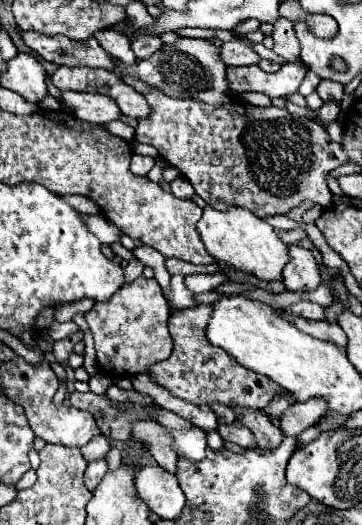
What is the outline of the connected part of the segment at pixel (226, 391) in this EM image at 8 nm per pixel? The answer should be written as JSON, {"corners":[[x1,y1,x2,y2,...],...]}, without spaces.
{"corners":[[195,306,187,310,173,310,169,316,169,332,173,338,173,354,149,368,149,376,169,390,173,396,193,402,193,404,225,404,225,406,243,406,243,408,265,408,279,392,285,388,269,380,267,376,255,374,233,356,223,352,223,348,211,346,207,340,207,322,213,308]]}

